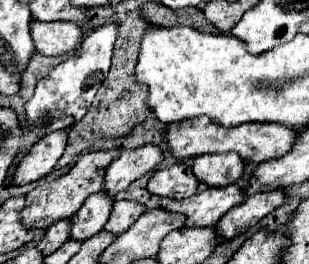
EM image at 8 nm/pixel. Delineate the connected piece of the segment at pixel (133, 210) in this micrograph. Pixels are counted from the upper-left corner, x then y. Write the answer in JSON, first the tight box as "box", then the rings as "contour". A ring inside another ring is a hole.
{"box":[104,200,146,236],"contour":[[[114,200],[110,218],[108,218],[104,230],[118,236],[118,234],[126,232],[126,228],[130,228],[138,220],[138,216],[142,216],[142,212],[146,212],[146,206],[140,206],[130,200]]]}

